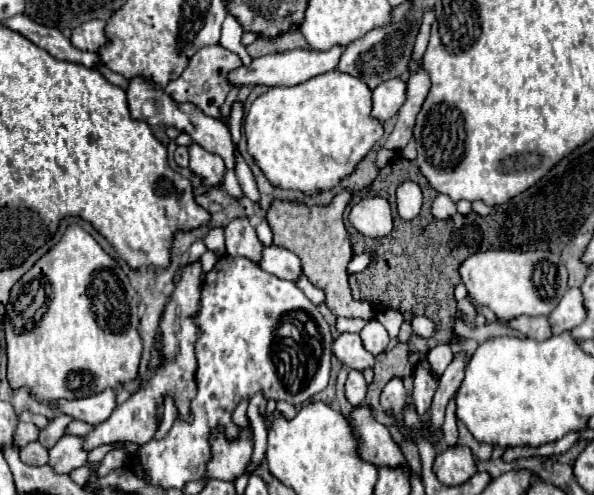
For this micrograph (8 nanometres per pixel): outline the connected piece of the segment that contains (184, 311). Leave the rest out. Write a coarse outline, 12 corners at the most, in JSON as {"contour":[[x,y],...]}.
{"contour":[[188,264],[160,318],[164,362],[84,448],[154,438],[166,394],[184,420],[196,396],[192,316],[202,268]]}

